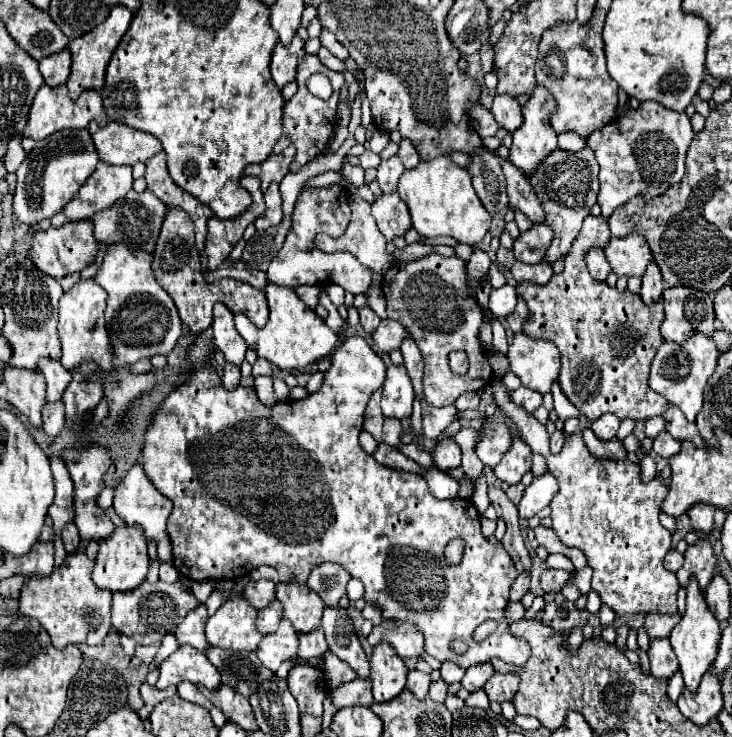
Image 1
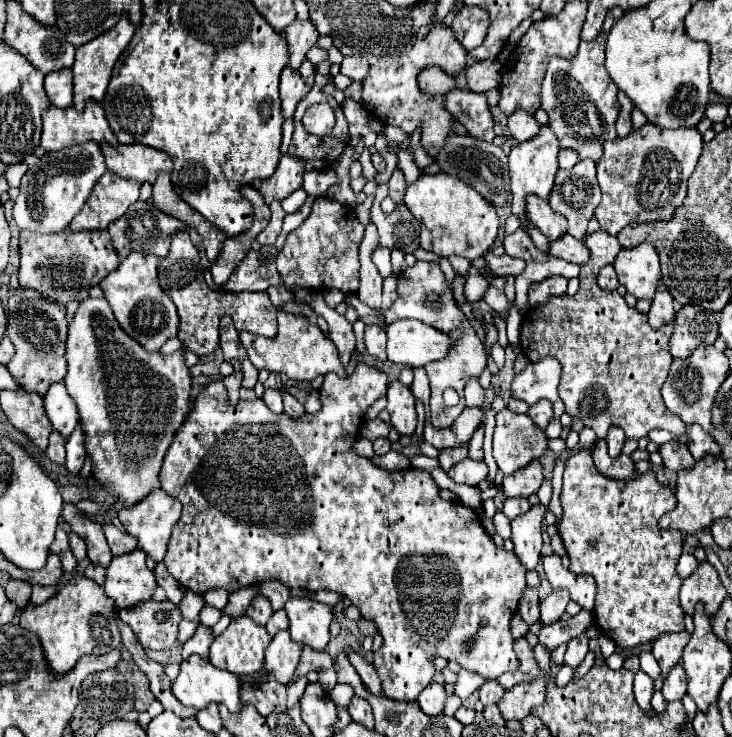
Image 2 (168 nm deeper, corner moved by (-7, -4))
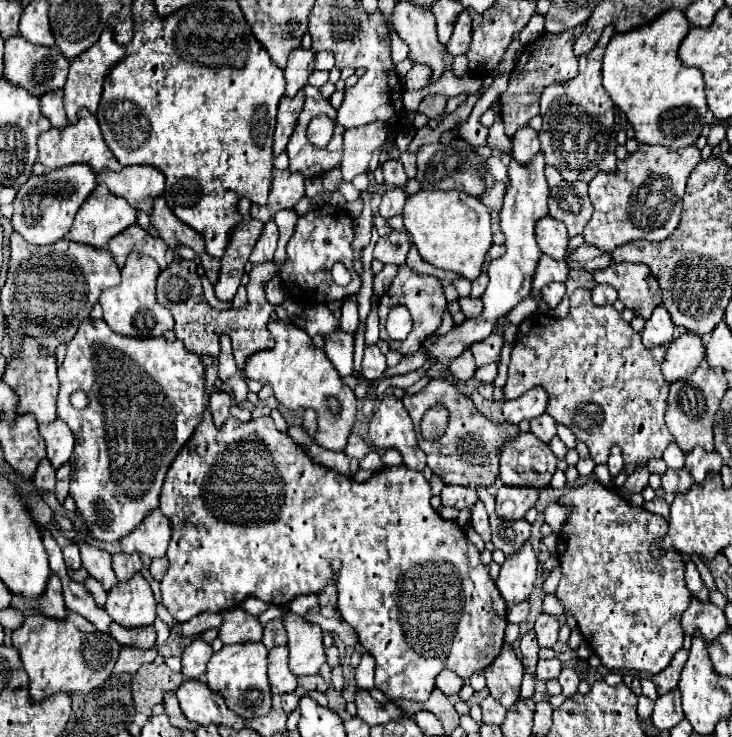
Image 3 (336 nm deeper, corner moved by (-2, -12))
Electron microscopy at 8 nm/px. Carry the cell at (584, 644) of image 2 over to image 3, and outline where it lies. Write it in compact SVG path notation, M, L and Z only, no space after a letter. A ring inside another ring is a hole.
M562 668L562 676L558 678L558 682L560 682L560 686L562 686L562 694L564 694L566 698L570 698L572 694L578 692L580 676L578 676L578 672L572 670L572 668Z

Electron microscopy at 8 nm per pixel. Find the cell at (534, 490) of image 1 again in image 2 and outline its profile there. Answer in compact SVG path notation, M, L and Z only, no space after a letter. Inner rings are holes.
M535 504L531 506L523 516L511 520L511 530L513 530L513 544L515 544L515 554L523 562L527 570L533 570L535 564L539 562L539 552L541 552L541 528L545 520L545 512L549 508L545 504Z

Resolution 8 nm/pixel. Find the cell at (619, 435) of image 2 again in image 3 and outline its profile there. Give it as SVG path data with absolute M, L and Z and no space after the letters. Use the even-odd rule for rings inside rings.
M616 446L610 450L608 468L610 468L610 476L618 476L618 474L622 472L622 468L624 468L624 462L622 462L622 454L620 454L620 450L618 450Z

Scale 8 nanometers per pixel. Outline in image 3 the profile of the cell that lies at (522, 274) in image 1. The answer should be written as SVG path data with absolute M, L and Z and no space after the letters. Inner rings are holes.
M548 284L542 288L542 294L544 294L544 300L550 304L550 308L556 308L566 294L566 286L564 284Z

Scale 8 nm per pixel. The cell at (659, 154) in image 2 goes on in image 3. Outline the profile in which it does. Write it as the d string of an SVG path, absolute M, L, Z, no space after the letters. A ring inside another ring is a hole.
M640 144L638 152L628 154L626 160L618 162L618 170L614 174L600 172L590 182L590 200L594 214L582 230L584 242L612 254L620 244L634 240L666 240L680 222L684 186L690 172L698 166L700 160L700 150L696 146L670 152L662 146Z

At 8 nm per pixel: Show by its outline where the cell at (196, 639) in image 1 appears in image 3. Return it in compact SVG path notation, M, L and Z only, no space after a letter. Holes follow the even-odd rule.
M202 638L186 646L182 654L182 674L186 676L186 680L200 680L200 676L206 674L206 664L210 656L212 656L212 648Z

